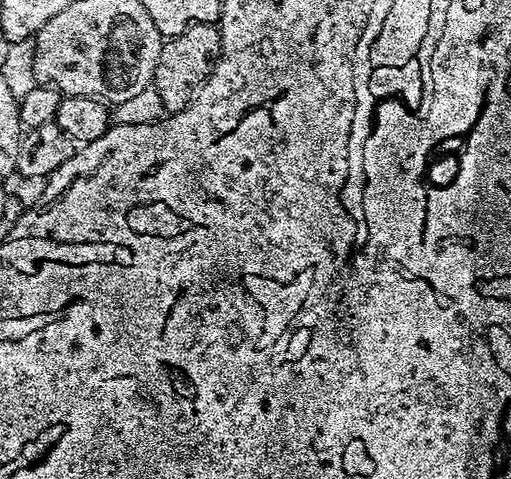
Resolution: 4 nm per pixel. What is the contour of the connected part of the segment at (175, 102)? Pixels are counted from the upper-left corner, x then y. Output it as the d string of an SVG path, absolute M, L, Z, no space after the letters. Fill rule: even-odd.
M195 24L182 34L167 37L163 43L154 56L151 87L156 88L165 113L171 114L186 110L216 69L220 60L220 30L216 24Z

